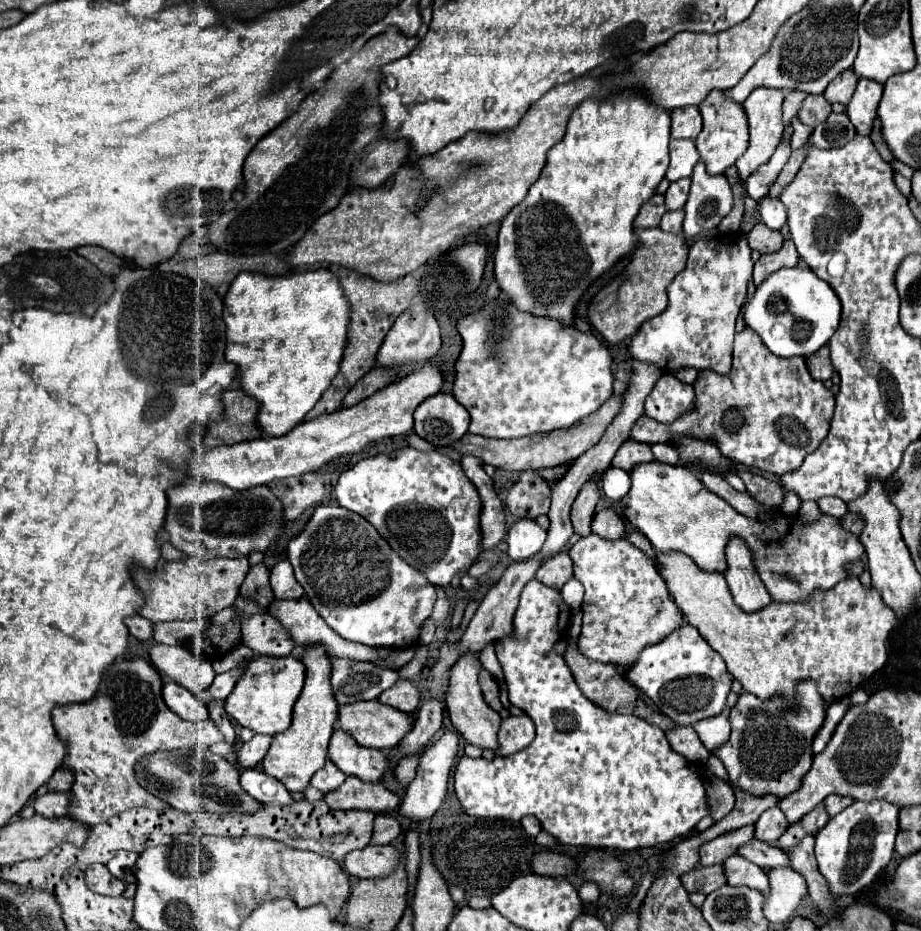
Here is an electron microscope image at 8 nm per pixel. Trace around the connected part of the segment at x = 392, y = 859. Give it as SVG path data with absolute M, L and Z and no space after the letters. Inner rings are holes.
M391 844L387 846L367 846L353 850L345 856L343 868L357 878L377 878L381 874L391 874L399 864L399 850Z

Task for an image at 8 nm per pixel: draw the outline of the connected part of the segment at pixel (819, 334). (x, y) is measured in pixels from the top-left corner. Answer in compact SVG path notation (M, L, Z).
M795 266L769 274L769 278L755 288L753 296L745 300L741 314L745 326L757 332L775 356L809 358L835 334L841 318L841 302L833 288L817 278L811 268Z

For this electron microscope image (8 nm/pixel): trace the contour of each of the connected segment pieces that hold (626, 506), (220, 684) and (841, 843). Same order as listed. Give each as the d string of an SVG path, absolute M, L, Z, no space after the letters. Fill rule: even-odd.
M661 462L639 464L631 472L631 480L633 480L633 486L631 486L629 494L621 500L623 514L659 552L665 552L665 554L681 552L681 554L689 556L701 570L723 574L727 570L725 546L731 538L737 536L737 538L745 540L747 548L751 550L751 554L755 558L753 564L775 602L805 602L815 590L831 590L837 582L847 578L847 566L855 560L861 560L865 554L865 548L859 542L859 538L853 532L845 530L841 526L841 520L835 516L821 514L809 526L803 524L799 514L787 516L783 512L775 512L775 518L769 518L769 520L749 518L749 516L737 512L721 496L709 492L699 482L699 478L683 466L669 466L669 464L661 464Z
M235 668L235 670L229 670L229 672L217 674L213 684L207 688L209 698L211 700L225 700L231 694L231 690L233 690L233 686L235 686L235 682L241 674L243 674L243 668Z
M887 800L855 802L841 814L833 816L815 836L815 858L827 886L835 898L857 896L877 874L889 864L895 852L895 836L899 832L899 806Z

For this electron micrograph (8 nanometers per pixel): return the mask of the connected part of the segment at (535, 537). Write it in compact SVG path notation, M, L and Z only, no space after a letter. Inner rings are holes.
M517 520L507 532L507 554L515 562L529 560L541 550L545 538L547 532L535 520Z

